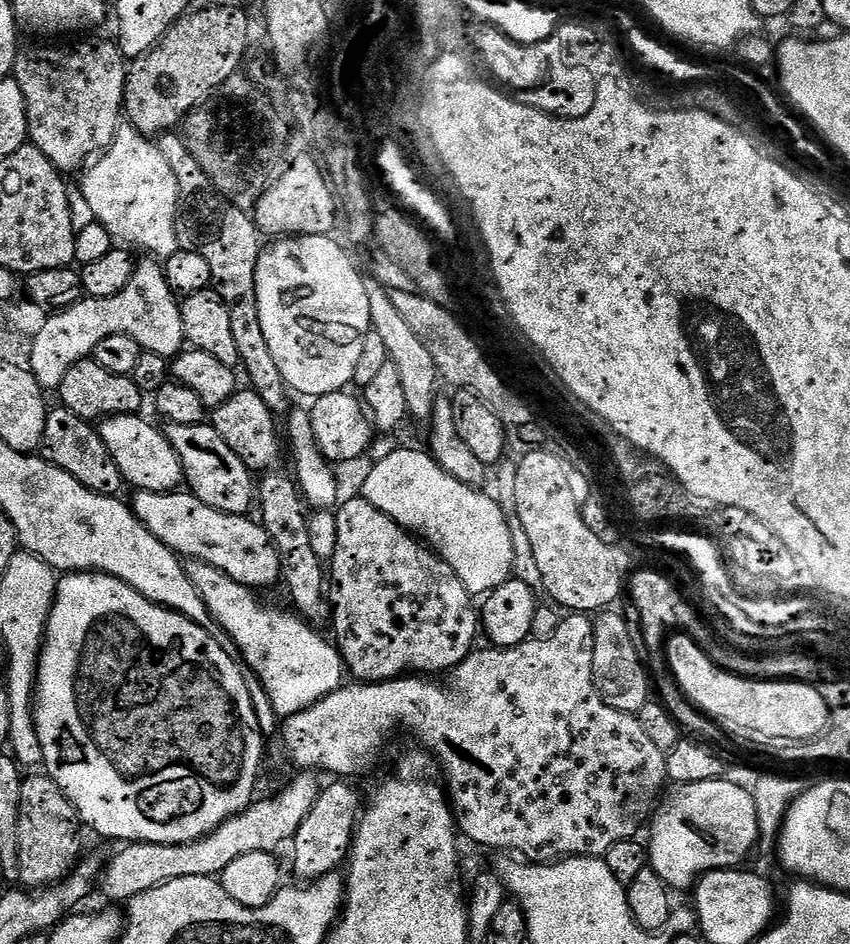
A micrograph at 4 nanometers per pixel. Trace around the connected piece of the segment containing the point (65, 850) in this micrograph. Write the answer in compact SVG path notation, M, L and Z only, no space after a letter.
M48 774L24 776L22 802L18 810L19 883L25 889L49 888L64 879L81 859L80 828L82 821L70 798Z

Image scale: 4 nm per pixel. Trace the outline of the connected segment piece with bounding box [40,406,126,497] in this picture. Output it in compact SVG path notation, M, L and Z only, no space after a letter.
M56 406L49 411L40 448L45 460L66 470L70 478L78 478L84 488L103 496L115 497L121 495L120 491L125 491L124 475L118 470L118 462L114 462L110 450L106 450L106 442L102 442L97 425L78 418L78 414L74 414L70 409Z

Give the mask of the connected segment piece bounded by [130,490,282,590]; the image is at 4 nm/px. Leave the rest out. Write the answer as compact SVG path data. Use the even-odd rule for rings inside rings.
M136 490L131 494L132 513L148 527L154 538L161 540L177 556L189 561L200 560L203 564L212 564L222 570L222 574L234 578L234 582L245 584L253 590L268 588L275 580L281 579L280 559L278 550L272 545L272 535L255 519L214 510L214 506L206 506L206 502L187 490Z

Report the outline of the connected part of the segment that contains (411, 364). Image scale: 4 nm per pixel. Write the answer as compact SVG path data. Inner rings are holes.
M372 278L366 283L366 298L370 298L372 331L382 337L382 343L386 345L388 351L389 361L396 367L398 375L400 375L402 394L406 396L408 416L411 419L427 421L431 417L432 407L438 399L438 393L436 393L438 373L434 358L430 358L430 350L426 350L422 338L418 338L418 334L414 334L414 330L410 330L410 326L406 326L406 318L402 318L402 314L398 314L398 306L394 306L391 291Z

